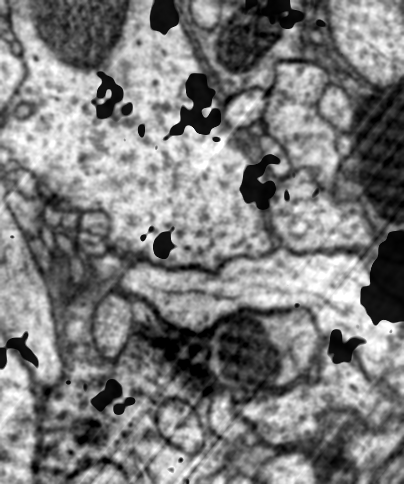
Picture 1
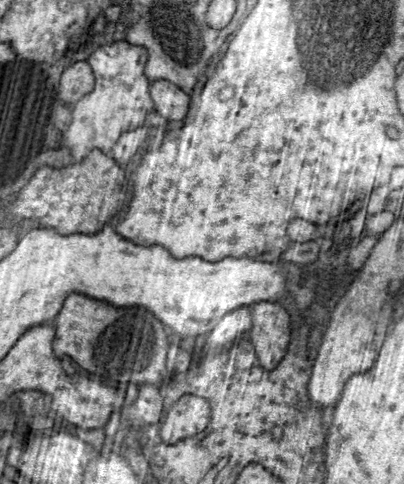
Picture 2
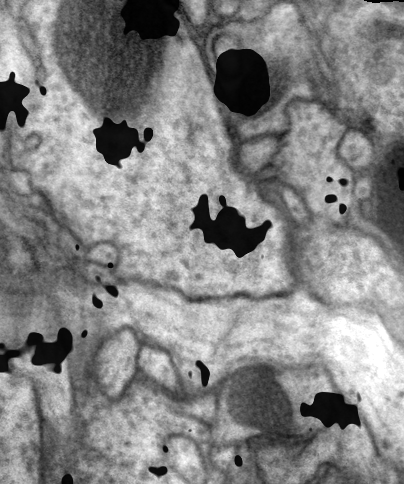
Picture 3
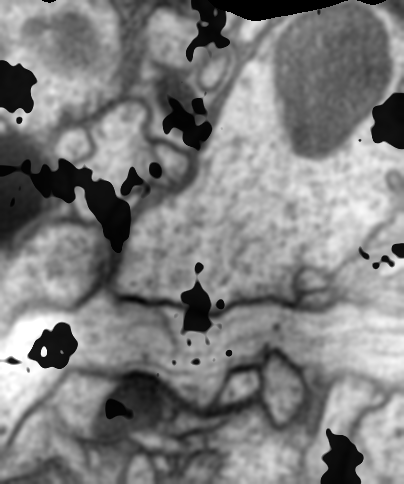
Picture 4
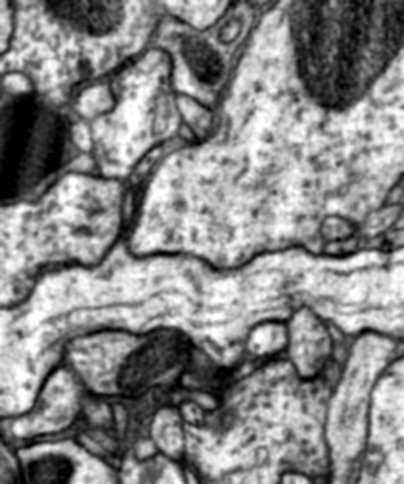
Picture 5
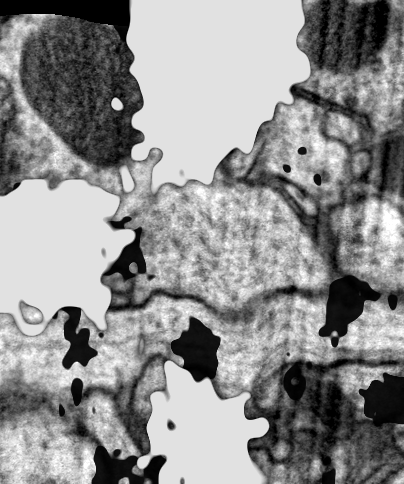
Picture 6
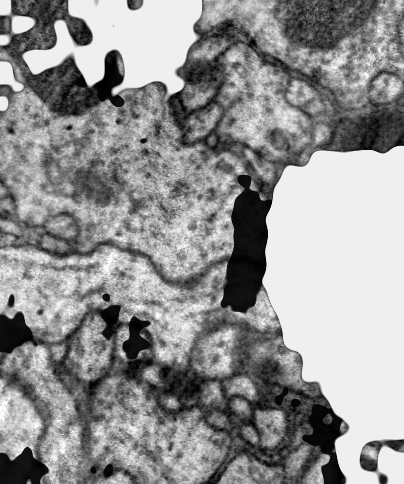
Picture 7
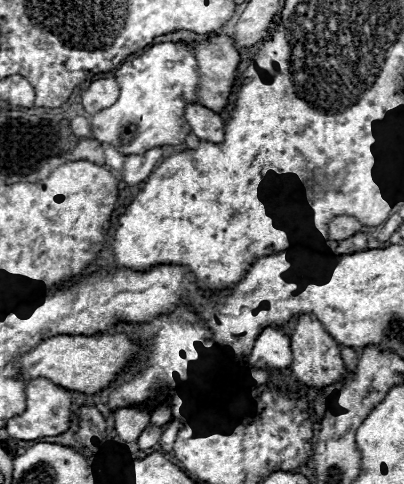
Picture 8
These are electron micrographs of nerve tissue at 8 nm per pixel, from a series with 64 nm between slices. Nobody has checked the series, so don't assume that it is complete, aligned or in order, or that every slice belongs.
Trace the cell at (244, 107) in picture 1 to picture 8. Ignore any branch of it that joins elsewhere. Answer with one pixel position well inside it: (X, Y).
(206, 125)

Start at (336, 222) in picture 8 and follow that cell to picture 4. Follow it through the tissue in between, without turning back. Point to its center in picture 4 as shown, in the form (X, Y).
(307, 282)

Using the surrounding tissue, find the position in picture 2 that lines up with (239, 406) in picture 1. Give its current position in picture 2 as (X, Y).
(131, 393)

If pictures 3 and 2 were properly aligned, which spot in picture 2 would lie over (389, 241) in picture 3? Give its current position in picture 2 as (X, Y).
(26, 165)

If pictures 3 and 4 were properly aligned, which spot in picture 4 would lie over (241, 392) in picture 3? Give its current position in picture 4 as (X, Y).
(153, 399)

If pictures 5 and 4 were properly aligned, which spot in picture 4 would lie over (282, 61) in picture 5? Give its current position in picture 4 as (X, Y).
(262, 110)

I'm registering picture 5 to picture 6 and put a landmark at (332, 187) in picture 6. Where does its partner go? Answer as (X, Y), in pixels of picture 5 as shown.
(113, 157)

